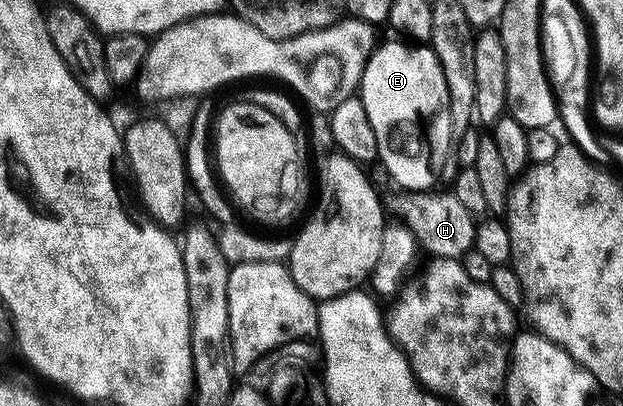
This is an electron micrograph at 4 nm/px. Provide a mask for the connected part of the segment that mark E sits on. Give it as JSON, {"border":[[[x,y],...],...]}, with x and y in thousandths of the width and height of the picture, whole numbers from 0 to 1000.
{"border":[[[636,99],[642,103],[616,103],[612,101],[608,111],[597,126],[597,135],[591,140],[587,167],[578,190],[578,209],[575,214],[575,236],[581,246],[581,256],[587,266],[587,286],[594,296],[594,315],[600,315],[600,335],[607,345],[607,399],[608,406],[620,414],[624,441],[631,451],[636,448],[644,458],[644,470],[692,470],[693,458],[708,436],[713,416],[713,397],[722,387],[724,335],[722,335],[722,227],[717,222],[716,190],[711,187],[709,158],[705,155],[703,138],[693,123],[692,111],[687,108],[657,108],[648,99]]]}

